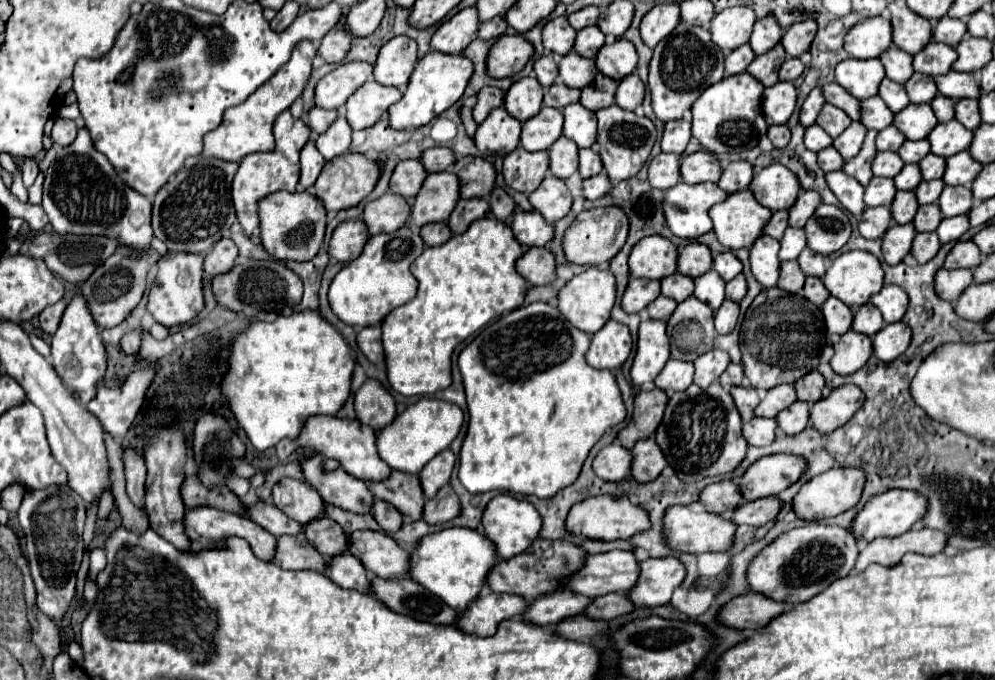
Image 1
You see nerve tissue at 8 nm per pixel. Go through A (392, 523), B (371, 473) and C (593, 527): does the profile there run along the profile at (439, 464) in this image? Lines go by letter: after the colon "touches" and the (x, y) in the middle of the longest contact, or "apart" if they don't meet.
A: apart
B: apart
C: apart

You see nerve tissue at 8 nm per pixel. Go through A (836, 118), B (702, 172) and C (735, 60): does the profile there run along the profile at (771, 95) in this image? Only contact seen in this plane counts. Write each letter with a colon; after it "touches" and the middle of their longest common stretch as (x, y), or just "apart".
A: apart
B: apart
C: apart

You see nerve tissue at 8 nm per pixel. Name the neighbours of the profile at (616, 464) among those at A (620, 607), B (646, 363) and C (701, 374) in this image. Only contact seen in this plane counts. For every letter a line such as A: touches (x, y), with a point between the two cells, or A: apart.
A: apart
B: apart
C: apart

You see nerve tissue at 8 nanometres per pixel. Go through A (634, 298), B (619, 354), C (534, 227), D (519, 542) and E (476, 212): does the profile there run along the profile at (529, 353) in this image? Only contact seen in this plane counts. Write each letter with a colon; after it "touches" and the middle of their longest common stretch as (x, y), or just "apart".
A: apart
B: touches (590, 364)
C: apart
D: touches (511, 494)
E: apart

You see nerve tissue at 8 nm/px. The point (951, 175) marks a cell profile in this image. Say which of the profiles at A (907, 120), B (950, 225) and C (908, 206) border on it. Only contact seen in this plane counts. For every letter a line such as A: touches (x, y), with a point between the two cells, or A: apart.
A: apart
B: apart
C: apart

